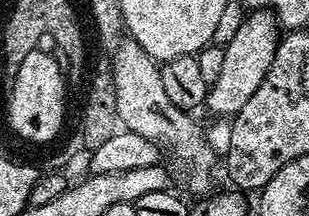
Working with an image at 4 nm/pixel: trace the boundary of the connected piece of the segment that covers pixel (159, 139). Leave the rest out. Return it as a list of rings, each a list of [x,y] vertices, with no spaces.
[[[124,39],[111,50],[114,95],[116,96],[116,116],[125,130],[136,132],[145,139],[152,140],[165,154],[174,160],[188,165],[188,185],[196,195],[209,192],[208,176],[212,173],[212,164],[216,161],[216,153],[210,142],[204,138],[202,130],[196,126],[191,112],[174,107],[166,90],[162,87],[160,65],[137,41]]]

